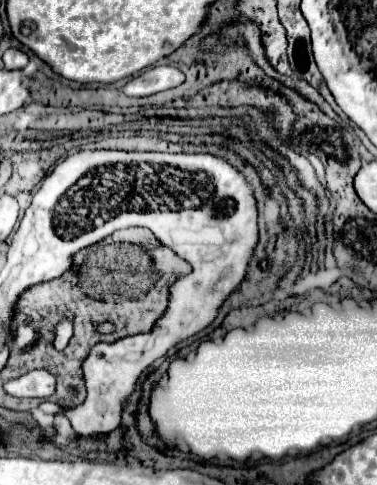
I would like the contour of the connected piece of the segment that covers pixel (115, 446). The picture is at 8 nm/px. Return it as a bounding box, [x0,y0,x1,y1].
[108,426,124,452]

